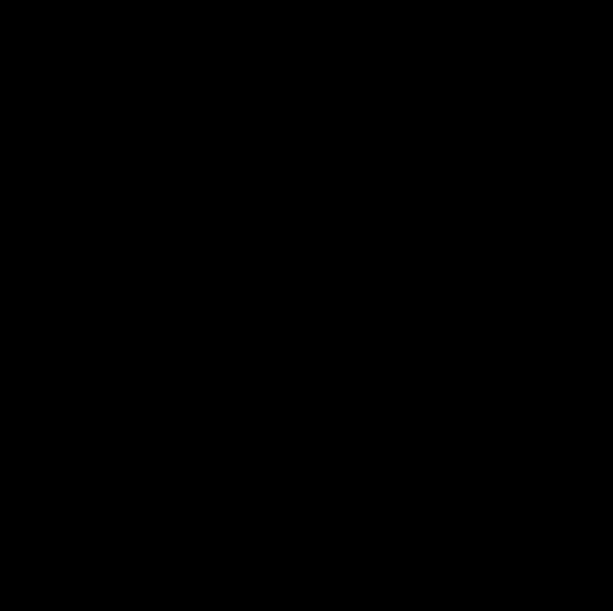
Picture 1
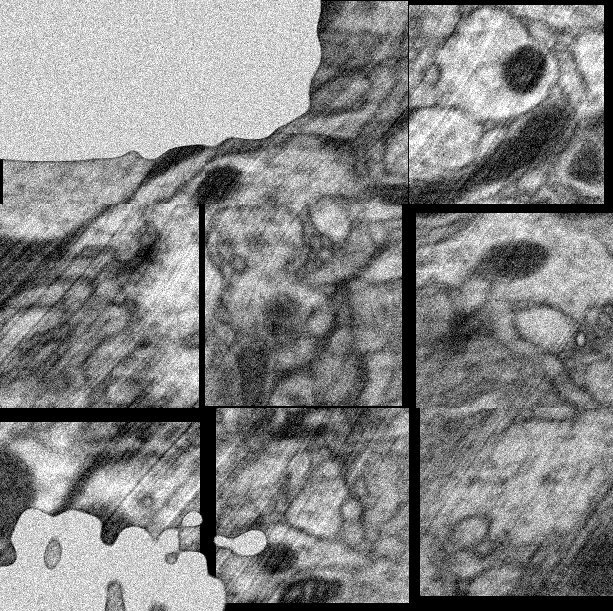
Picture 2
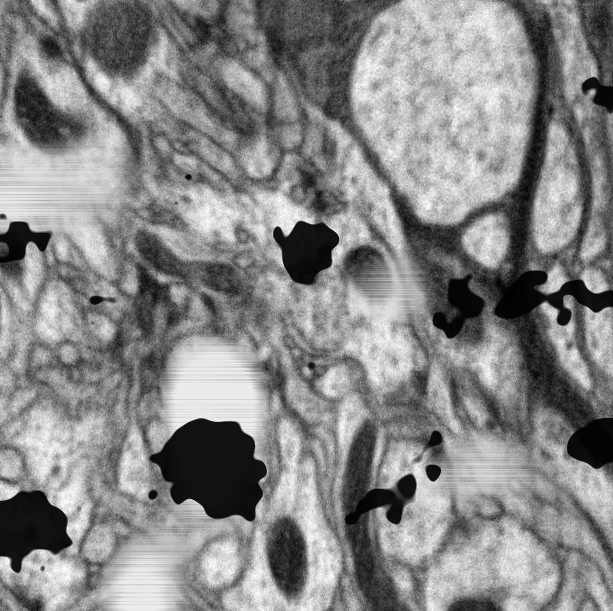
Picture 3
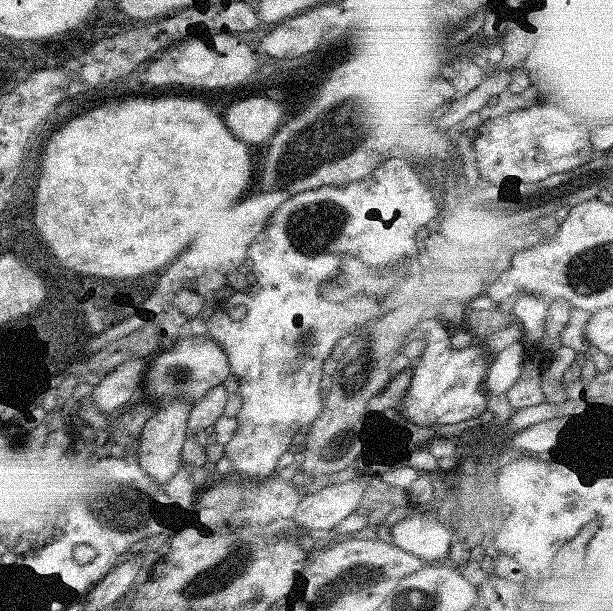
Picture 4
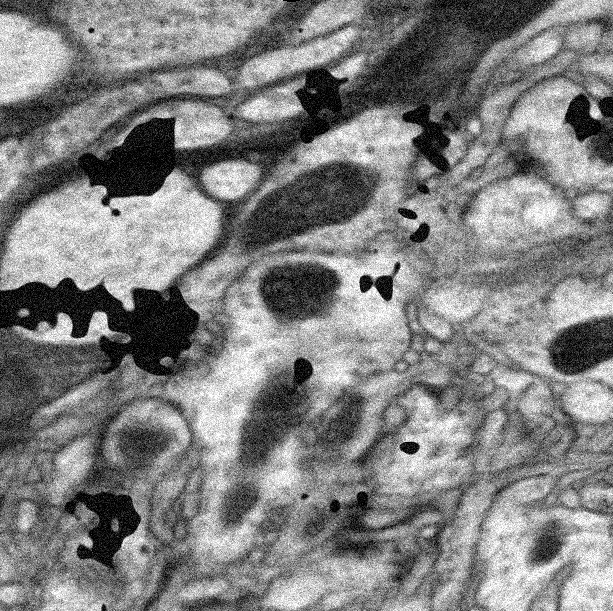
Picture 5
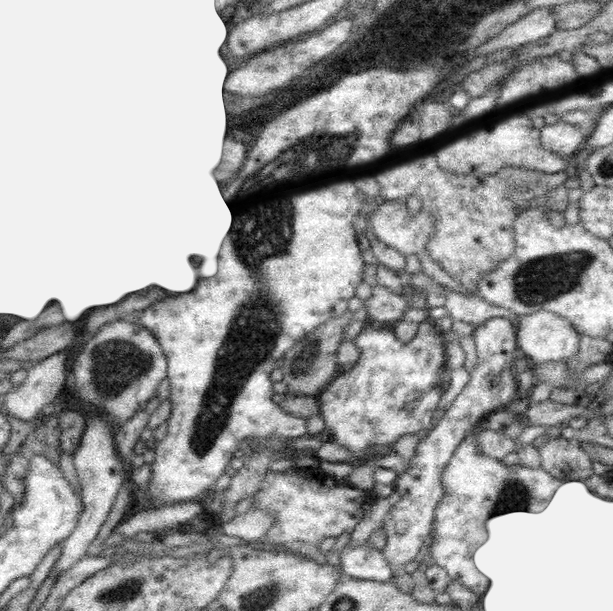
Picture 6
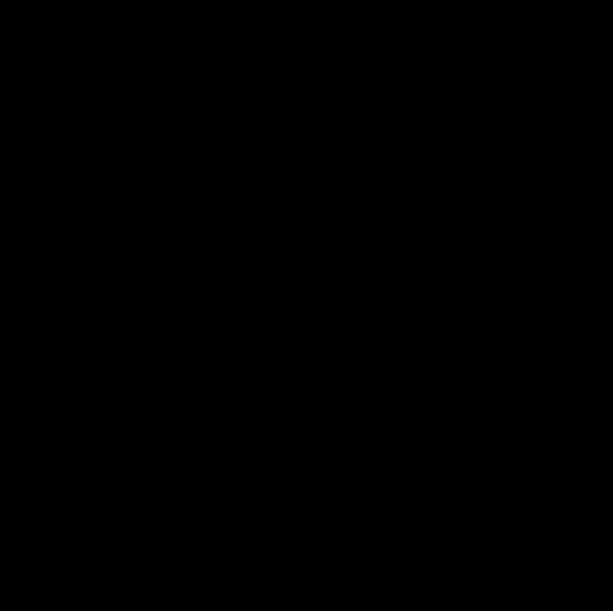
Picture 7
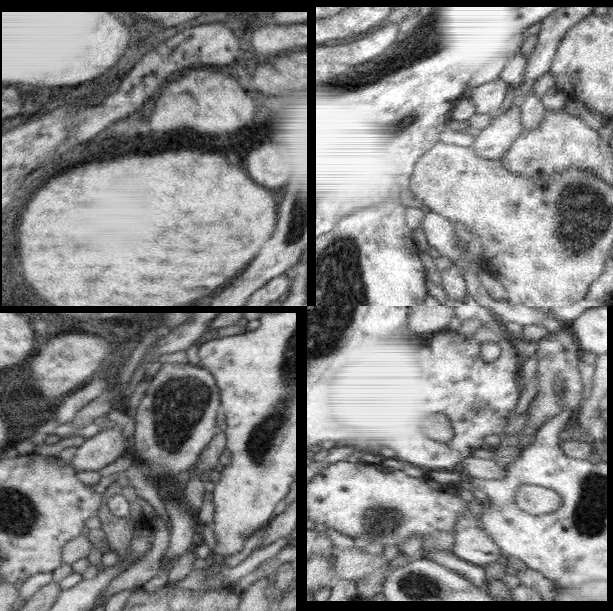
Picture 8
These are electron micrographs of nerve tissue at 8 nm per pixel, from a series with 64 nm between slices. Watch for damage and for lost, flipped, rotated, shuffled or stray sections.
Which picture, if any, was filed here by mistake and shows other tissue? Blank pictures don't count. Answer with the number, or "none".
none

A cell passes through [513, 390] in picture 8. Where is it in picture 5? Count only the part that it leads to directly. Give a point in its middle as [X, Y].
[435, 451]

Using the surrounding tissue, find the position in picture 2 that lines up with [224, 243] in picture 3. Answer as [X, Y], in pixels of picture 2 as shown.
[212, 359]

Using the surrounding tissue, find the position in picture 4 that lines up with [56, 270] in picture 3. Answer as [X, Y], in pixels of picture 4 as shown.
[378, 528]

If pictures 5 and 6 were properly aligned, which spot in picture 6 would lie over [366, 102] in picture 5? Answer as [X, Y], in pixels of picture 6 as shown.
[348, 70]

